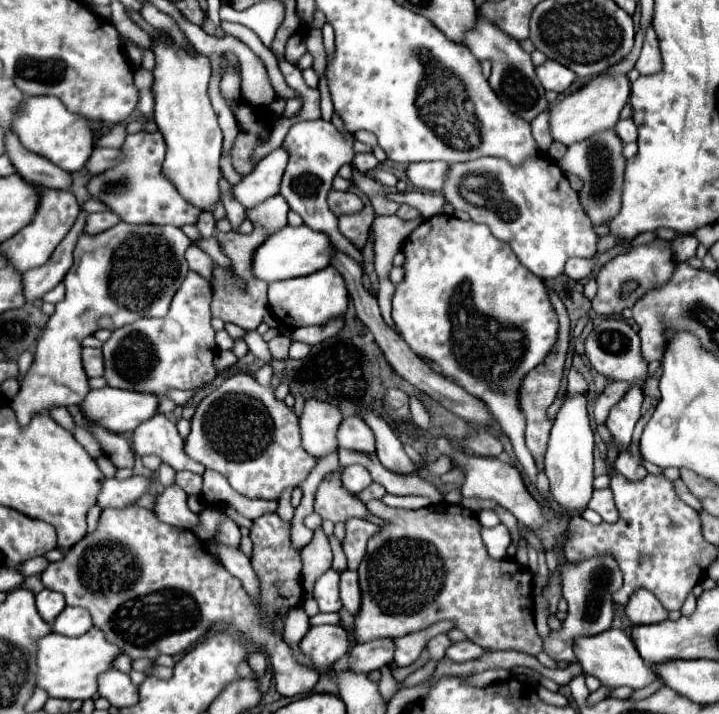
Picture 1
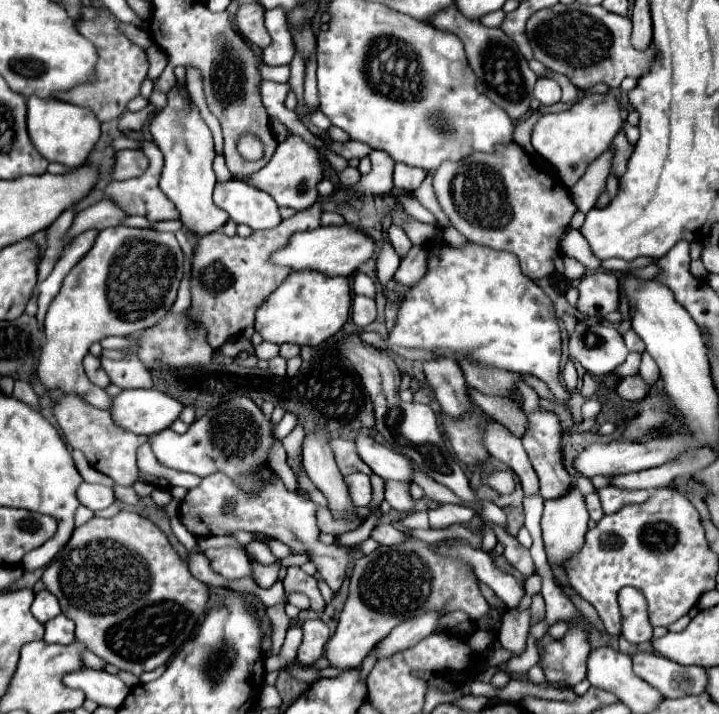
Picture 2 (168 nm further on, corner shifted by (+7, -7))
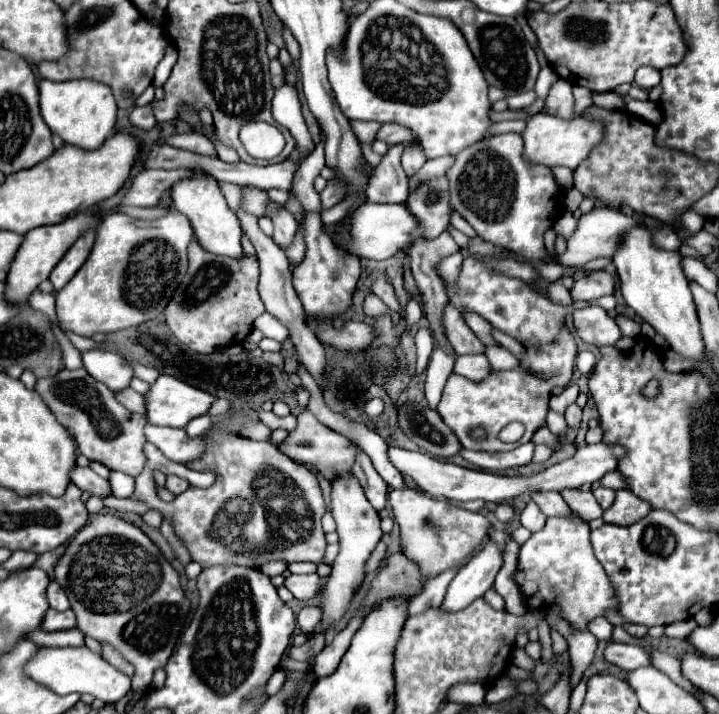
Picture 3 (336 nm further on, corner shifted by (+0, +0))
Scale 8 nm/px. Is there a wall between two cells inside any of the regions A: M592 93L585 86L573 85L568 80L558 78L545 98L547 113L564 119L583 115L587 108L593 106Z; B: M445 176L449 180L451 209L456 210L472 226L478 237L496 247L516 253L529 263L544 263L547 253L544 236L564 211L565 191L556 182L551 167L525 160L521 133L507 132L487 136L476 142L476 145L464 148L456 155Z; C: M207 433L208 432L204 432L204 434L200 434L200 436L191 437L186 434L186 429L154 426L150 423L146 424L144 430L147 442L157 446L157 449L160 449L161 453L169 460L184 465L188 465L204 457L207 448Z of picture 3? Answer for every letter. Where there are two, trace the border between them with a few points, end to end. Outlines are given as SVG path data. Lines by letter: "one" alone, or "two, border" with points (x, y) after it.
A: two, border (573, 85), (572, 96), (574, 102), (572, 111), (575, 114)
B: one
C: one

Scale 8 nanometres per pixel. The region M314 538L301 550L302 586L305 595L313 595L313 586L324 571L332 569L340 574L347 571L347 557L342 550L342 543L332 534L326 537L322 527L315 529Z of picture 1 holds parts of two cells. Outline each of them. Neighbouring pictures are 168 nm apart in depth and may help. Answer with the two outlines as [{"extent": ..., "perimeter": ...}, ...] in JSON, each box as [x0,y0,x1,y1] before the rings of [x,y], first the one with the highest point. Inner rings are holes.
[{"extent":[301,527,333,595],"perimeter":[[[322,527],[315,529],[314,538],[301,550],[302,555],[302,586],[305,595],[313,595],[313,586],[324,571],[331,569],[333,552]]]},{"extent":[327,534,348,574],"perimeter":[[[334,534],[327,538],[331,546],[330,548],[333,552],[333,561],[330,568],[341,574],[343,571],[347,571],[348,569],[347,557],[342,550],[342,543],[336,539]]]}]

